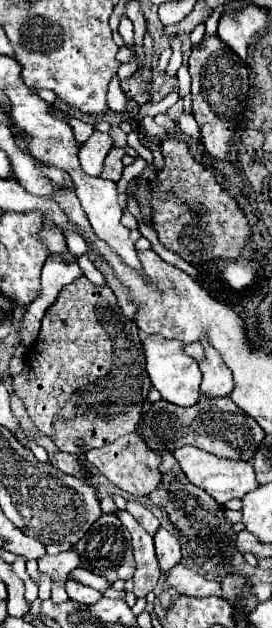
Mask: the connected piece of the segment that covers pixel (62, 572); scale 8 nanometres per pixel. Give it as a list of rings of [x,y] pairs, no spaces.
[[[64,551],[58,555],[46,555],[38,561],[38,571],[52,579],[51,599],[55,603],[62,603],[68,599],[65,583],[68,573],[80,565],[80,557],[76,551]]]

